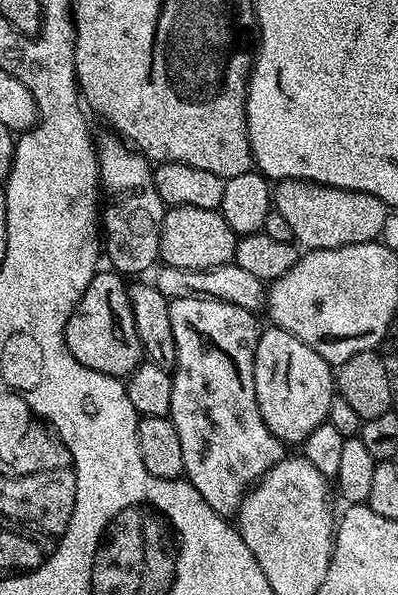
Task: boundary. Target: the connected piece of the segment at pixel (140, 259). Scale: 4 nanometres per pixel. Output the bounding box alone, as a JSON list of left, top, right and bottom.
[96,134,167,277]

